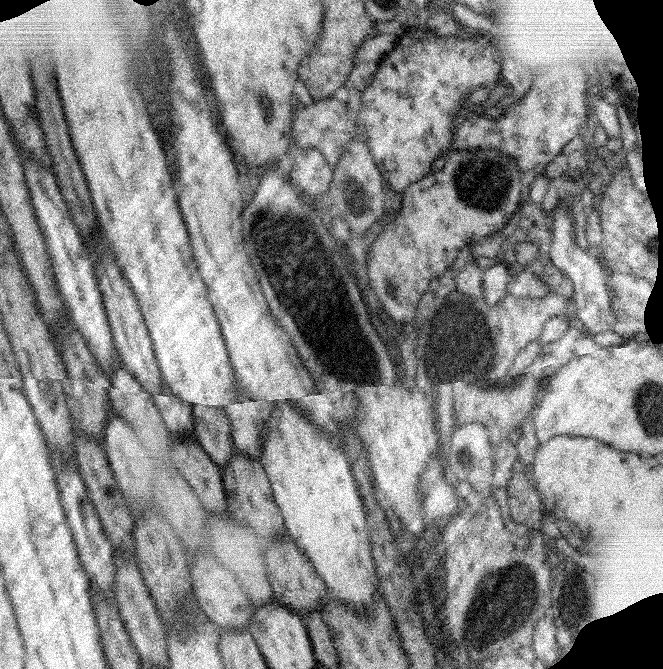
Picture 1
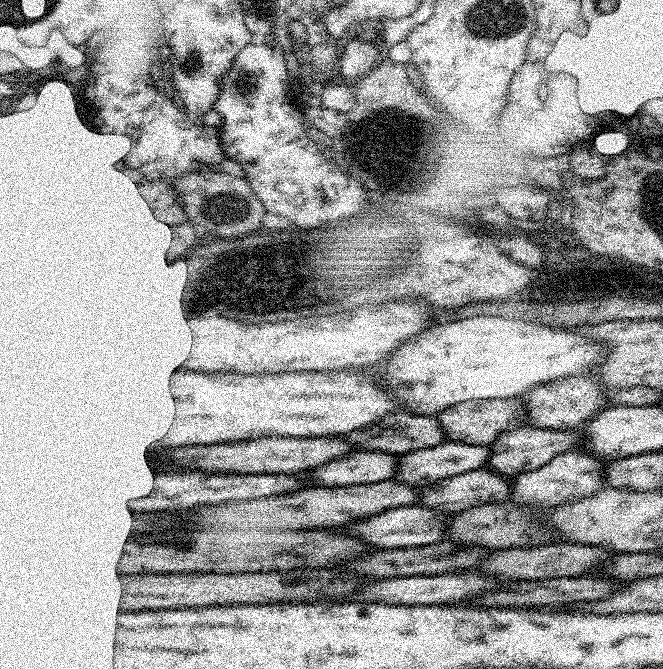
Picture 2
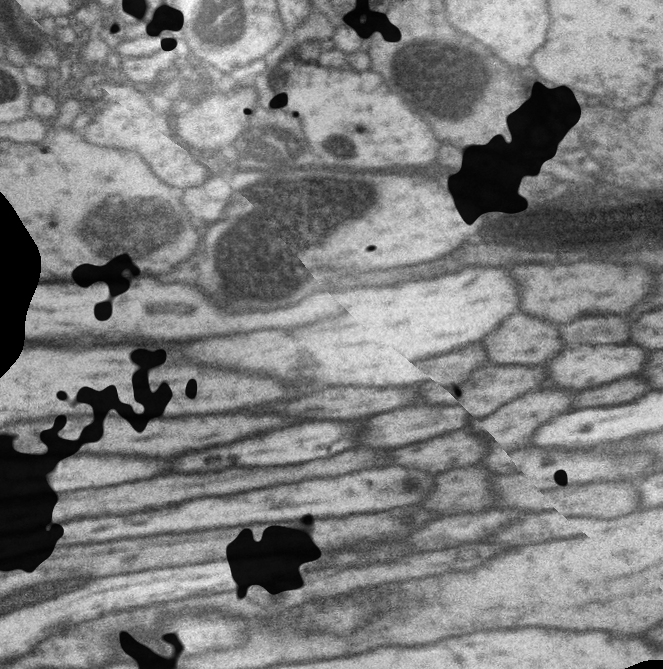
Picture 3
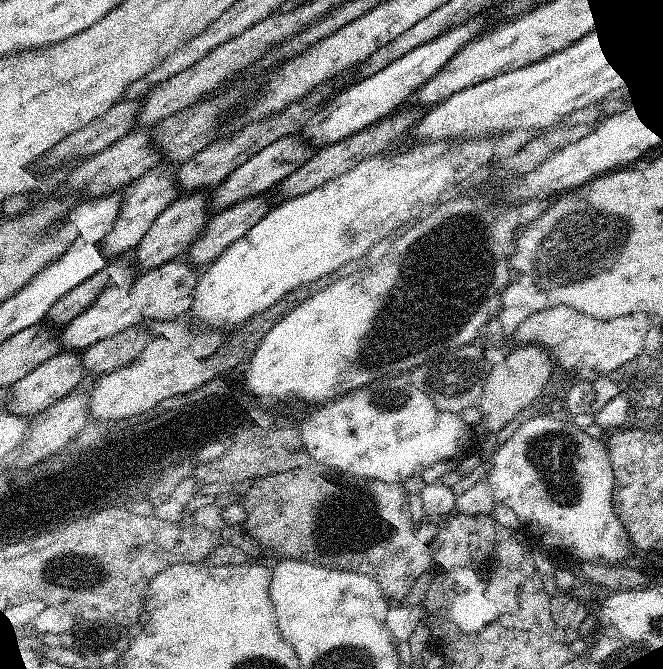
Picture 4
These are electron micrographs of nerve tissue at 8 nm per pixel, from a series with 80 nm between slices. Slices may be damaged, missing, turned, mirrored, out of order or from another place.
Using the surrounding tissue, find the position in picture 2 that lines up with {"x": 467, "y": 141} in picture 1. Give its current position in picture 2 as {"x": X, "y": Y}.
{"x": 200, "y": 85}

